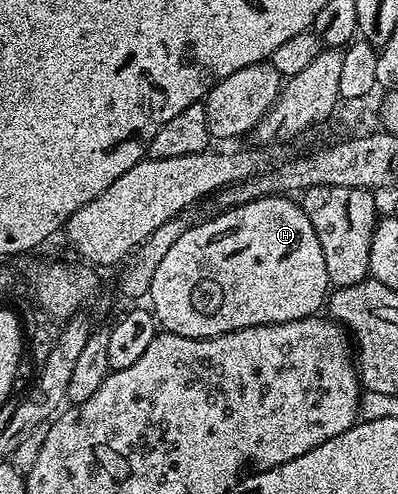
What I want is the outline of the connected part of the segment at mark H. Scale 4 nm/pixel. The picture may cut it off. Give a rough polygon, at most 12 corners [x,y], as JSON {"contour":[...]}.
{"contour":[[258,198],[178,237],[149,293],[166,333],[318,315],[321,240]]}

